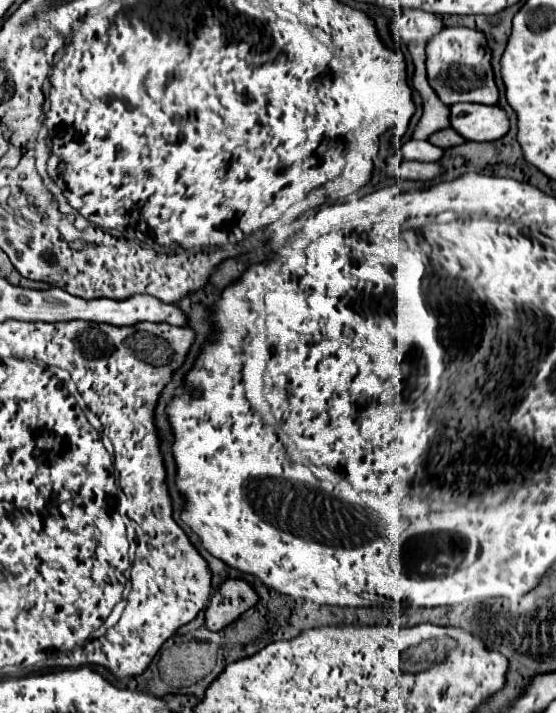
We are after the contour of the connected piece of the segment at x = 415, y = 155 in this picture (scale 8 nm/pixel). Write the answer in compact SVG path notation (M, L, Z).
M405 141L403 143L403 157L405 159L413 159L413 161L439 161L443 157L443 151L435 145L431 145L429 141Z

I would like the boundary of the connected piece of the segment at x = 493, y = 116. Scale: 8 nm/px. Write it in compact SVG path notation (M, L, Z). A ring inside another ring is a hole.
M457 103L451 105L451 127L465 135L467 141L495 141L507 135L509 131L509 117L497 105L477 105L477 103Z

